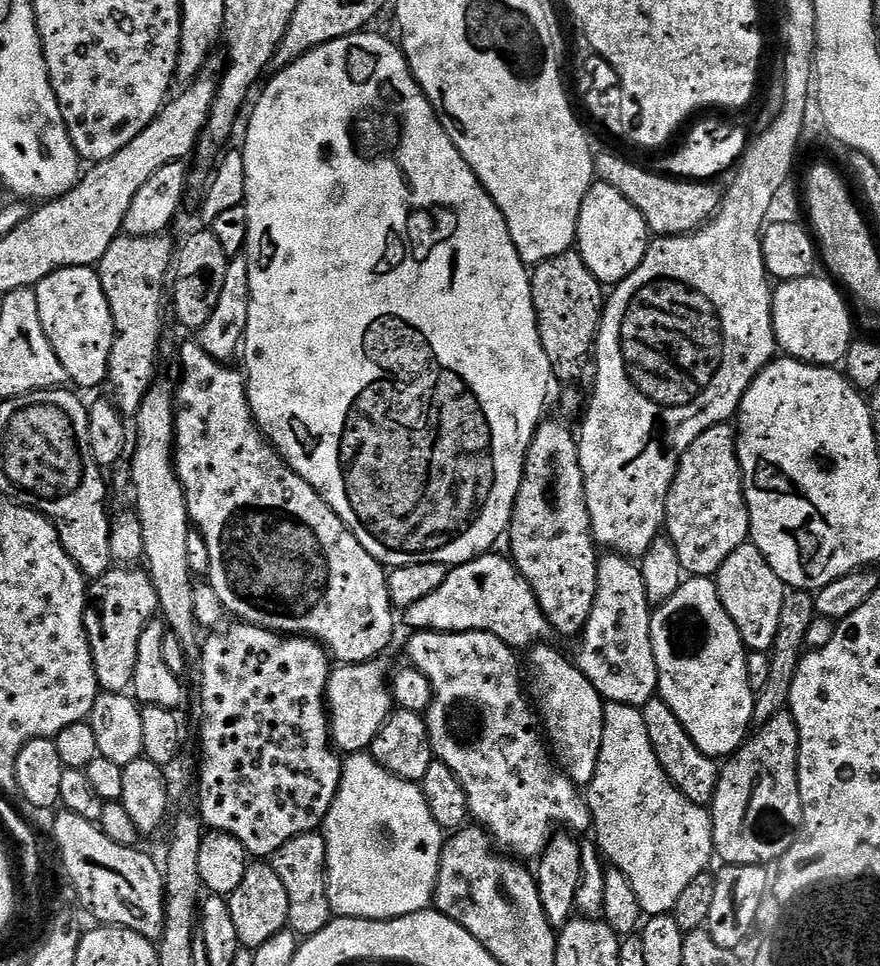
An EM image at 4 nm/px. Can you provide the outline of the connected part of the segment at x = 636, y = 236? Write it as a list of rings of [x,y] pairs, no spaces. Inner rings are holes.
[[[593,183],[580,211],[580,225],[576,231],[578,251],[586,266],[605,286],[615,286],[627,280],[646,258],[650,247],[650,229],[638,209],[614,186]]]

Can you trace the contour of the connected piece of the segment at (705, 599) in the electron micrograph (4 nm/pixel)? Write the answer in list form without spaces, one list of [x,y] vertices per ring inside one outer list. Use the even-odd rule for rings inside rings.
[[[693,576],[685,579],[677,593],[667,603],[661,603],[653,611],[652,649],[660,675],[659,699],[665,700],[670,710],[674,710],[678,722],[682,722],[698,750],[713,758],[731,757],[750,735],[748,727],[753,727],[754,724],[757,693],[753,692],[748,681],[748,652],[730,614],[726,614],[722,606],[715,583],[709,577]],[[695,624],[704,631],[697,644],[688,644],[685,648],[680,644],[672,644],[672,632],[692,628]]]

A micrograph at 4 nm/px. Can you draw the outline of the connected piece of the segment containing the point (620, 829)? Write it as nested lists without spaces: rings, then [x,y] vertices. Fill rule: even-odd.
[[[609,704],[604,705],[604,737],[602,738],[602,750],[598,758],[598,766],[591,784],[586,788],[586,799],[588,808],[592,812],[592,823],[594,832],[597,832],[595,843],[601,853],[607,859],[612,859],[611,865],[619,869],[620,872],[626,874],[626,878],[630,882],[630,886],[634,886],[634,894],[638,894],[638,902],[640,903],[640,911],[645,917],[663,916],[671,913],[676,907],[678,898],[682,898],[682,890],[686,890],[686,886],[690,886],[690,882],[694,882],[694,878],[698,878],[703,872],[709,871],[708,863],[714,860],[714,841],[712,839],[712,813],[703,804],[695,804],[690,802],[690,798],[686,798],[686,794],[682,794],[670,782],[670,778],[662,770],[662,766],[658,762],[658,754],[654,754],[654,746],[650,742],[650,730],[646,730],[646,718],[641,709],[634,706],[626,706],[625,704]]]

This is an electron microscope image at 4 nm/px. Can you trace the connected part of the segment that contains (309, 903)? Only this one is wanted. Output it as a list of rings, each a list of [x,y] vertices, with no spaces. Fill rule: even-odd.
[[[316,834],[299,836],[274,857],[274,867],[282,878],[291,900],[291,925],[294,928],[296,926],[295,931],[304,938],[321,935],[324,932],[323,928],[328,923],[329,925],[333,923],[332,916],[334,917],[334,904],[330,899],[330,880],[326,875],[326,864],[324,868],[324,855],[327,857],[330,849],[327,843],[323,839],[319,840],[318,837],[319,835]]]

